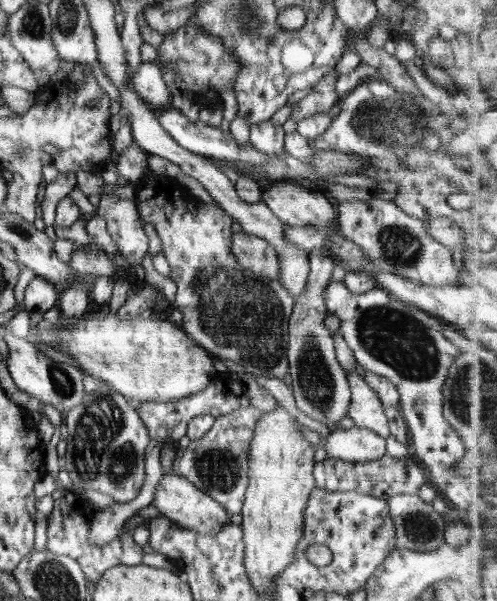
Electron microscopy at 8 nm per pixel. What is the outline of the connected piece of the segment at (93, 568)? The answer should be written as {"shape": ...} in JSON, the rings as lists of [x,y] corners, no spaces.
{"shape":[[[56,490],[53,493],[53,513],[47,517],[48,522],[48,539],[46,548],[52,554],[67,556],[75,559],[82,568],[87,581],[94,584],[102,577],[102,574],[111,567],[117,565],[138,565],[144,556],[143,549],[134,542],[132,532],[125,532],[123,529],[118,536],[105,545],[96,545],[89,541],[89,525],[92,523],[95,512],[91,505],[80,494],[72,491]]]}

